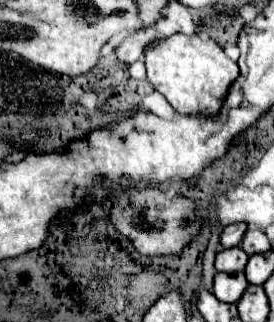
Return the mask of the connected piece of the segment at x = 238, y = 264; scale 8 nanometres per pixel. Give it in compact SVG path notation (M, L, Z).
M226 248L226 250L220 250L216 254L216 270L218 272L226 272L226 274L234 274L234 272L240 272L244 270L246 266L246 260L248 260L248 254L242 250L242 248Z

